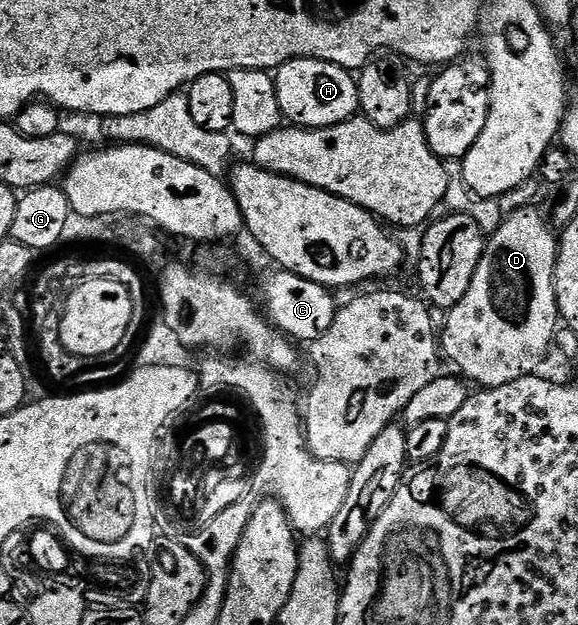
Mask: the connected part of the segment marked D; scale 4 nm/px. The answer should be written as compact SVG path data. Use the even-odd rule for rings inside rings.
M517 209L494 233L488 234L485 250L479 259L479 267L475 267L475 275L471 279L471 287L467 287L467 295L463 295L463 299L459 299L459 303L455 308L448 310L445 321L445 333L440 338L439 345L443 350L444 356L453 360L453 365L458 374L466 382L472 383L481 389L494 389L495 387L503 387L507 383L511 383L520 377L528 377L536 374L537 369L545 361L545 356L549 353L549 348L554 348L555 338L559 332L559 314L557 312L557 296L555 295L555 267L557 266L557 243L558 234L551 228L550 222L537 209Z

